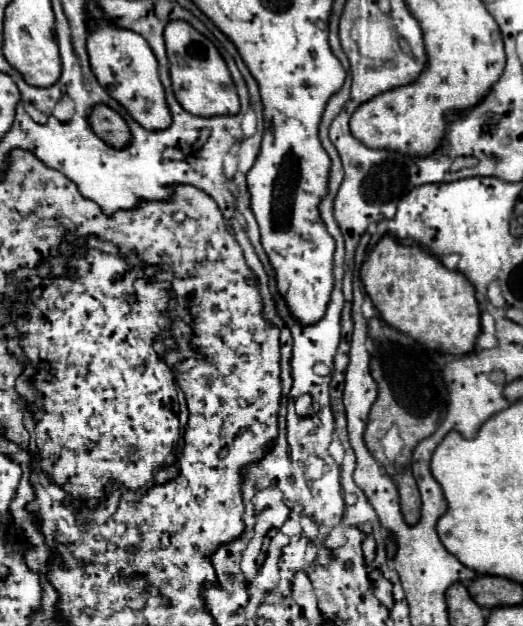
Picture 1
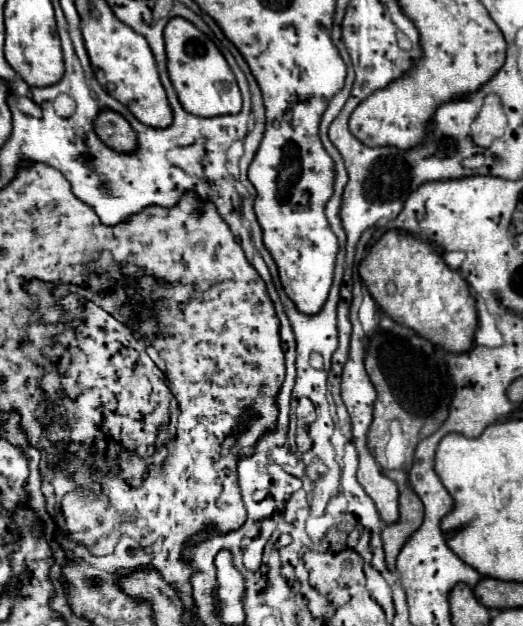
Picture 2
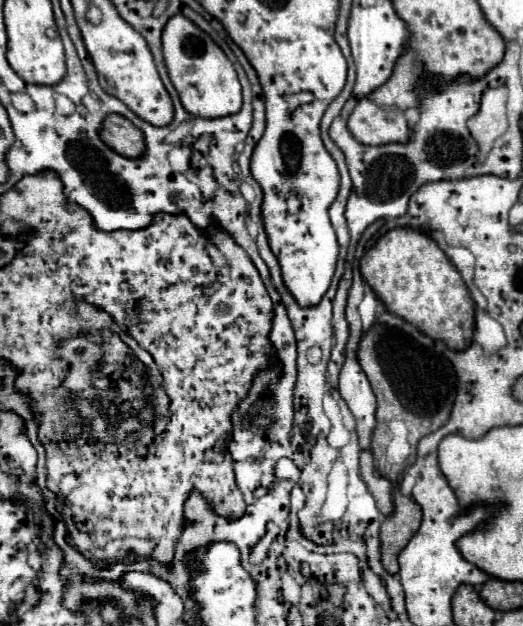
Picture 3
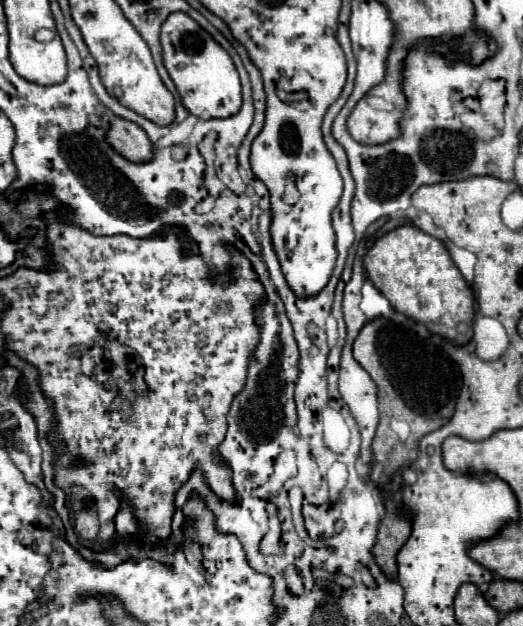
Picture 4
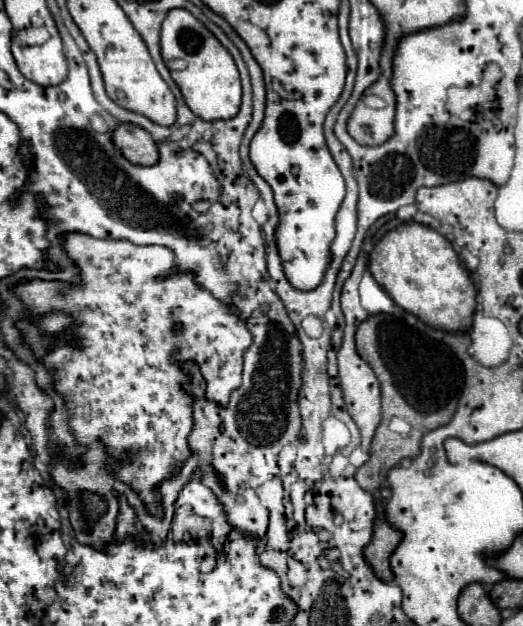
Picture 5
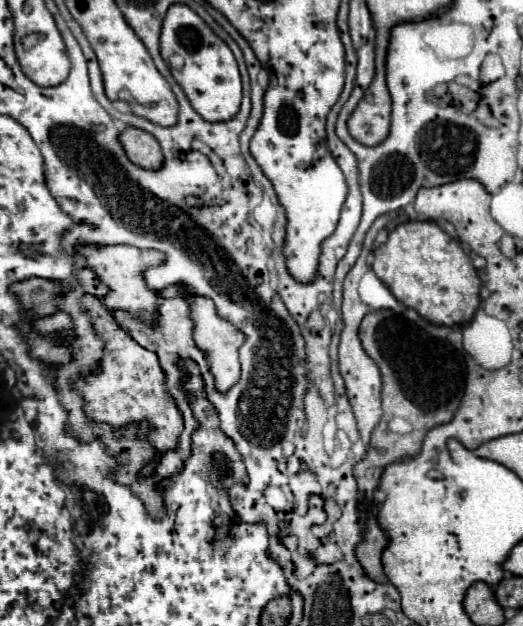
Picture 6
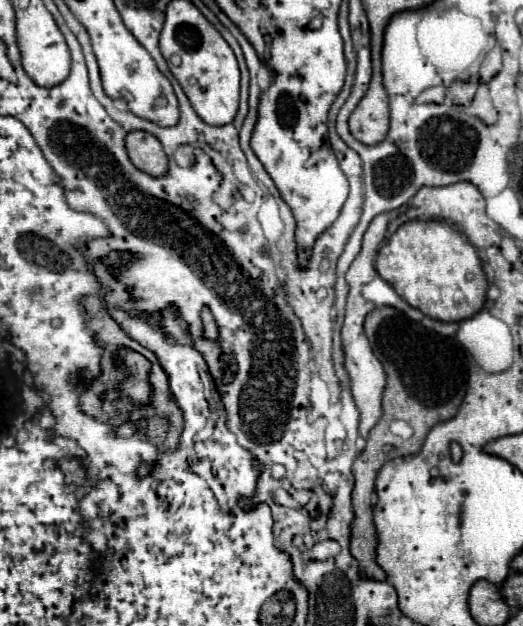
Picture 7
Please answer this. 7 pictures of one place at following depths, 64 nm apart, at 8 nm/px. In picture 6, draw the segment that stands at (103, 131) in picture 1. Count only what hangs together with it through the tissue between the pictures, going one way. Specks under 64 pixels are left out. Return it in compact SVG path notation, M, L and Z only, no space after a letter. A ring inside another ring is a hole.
M128 126L120 134L120 142L124 144L124 150L126 150L128 158L132 160L132 164L136 164L144 170L158 170L164 164L162 148L152 134L144 132L140 128Z

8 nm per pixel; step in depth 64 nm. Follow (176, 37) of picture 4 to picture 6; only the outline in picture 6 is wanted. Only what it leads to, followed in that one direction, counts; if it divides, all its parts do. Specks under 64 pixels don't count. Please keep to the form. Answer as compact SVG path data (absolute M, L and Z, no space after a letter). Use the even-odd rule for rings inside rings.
M172 4L166 12L160 36L160 52L162 58L168 60L172 54L180 54L184 58L184 66L180 70L172 70L172 76L182 86L188 96L192 108L206 122L226 122L240 110L242 86L240 72L232 50L220 40L212 28L186 4Z

